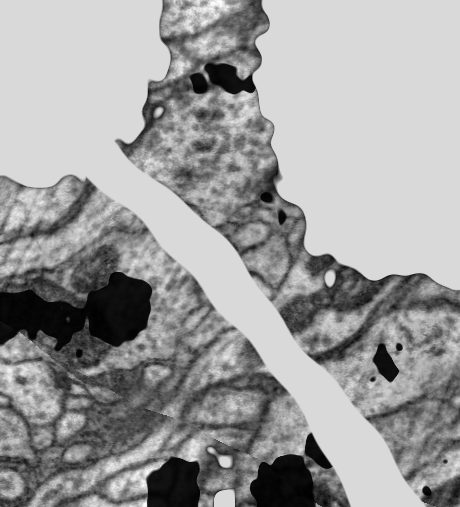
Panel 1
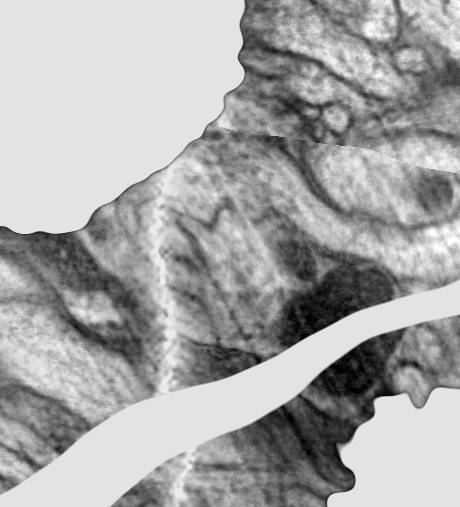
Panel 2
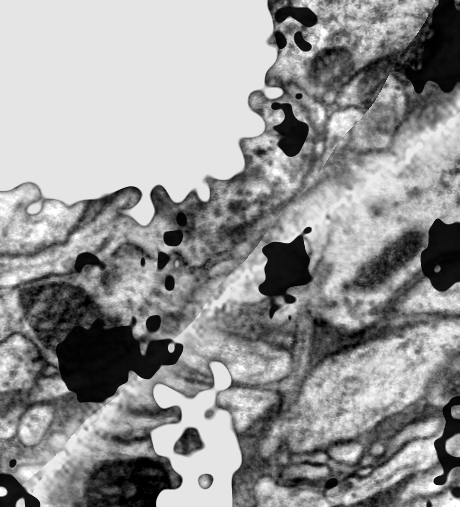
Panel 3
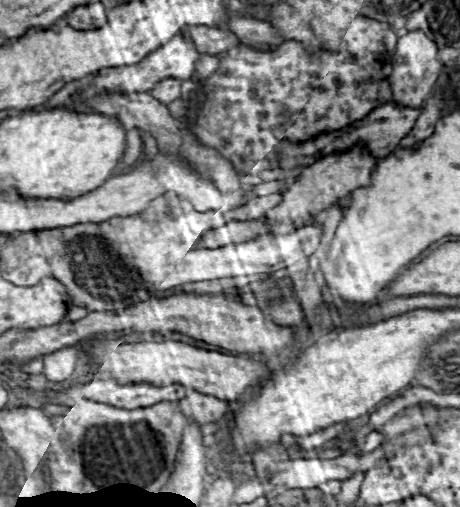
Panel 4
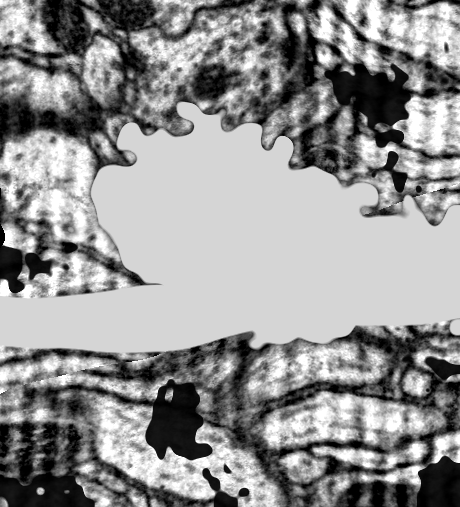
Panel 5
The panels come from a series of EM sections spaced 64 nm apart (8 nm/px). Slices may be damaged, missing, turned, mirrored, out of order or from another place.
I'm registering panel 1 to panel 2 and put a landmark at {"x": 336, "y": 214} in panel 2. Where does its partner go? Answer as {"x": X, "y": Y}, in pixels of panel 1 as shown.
{"x": 50, "y": 235}

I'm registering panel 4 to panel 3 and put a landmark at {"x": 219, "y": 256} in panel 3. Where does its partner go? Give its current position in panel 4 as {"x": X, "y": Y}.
{"x": 278, "y": 172}

